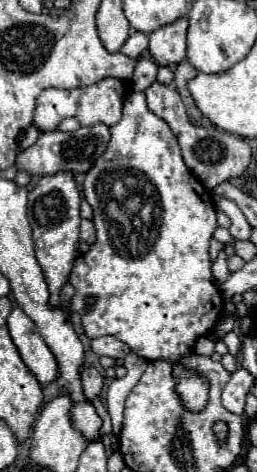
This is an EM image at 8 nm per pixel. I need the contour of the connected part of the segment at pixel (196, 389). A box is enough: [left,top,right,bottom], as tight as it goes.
[173,365,209,411]

